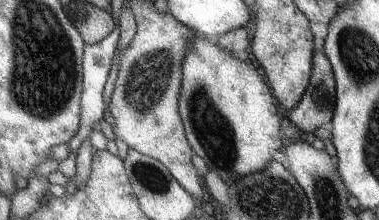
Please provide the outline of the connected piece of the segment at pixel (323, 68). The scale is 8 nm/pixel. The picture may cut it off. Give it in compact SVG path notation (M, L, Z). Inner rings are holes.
M315 52L310 84L301 102L295 108L285 110L285 114L297 128L314 134L318 128L330 126L336 99L335 75L330 60L323 52Z

